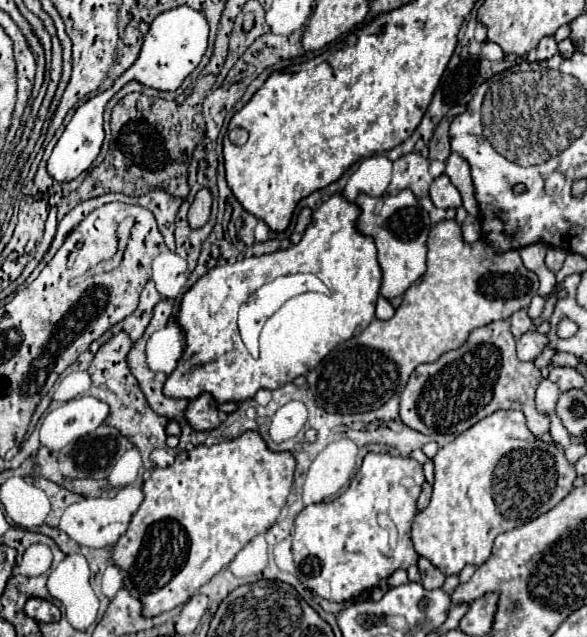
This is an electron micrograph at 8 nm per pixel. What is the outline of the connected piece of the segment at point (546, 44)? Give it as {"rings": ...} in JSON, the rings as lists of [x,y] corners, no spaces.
{"rings":[[[545,37],[545,39],[539,41],[539,45],[537,45],[537,61],[547,61],[555,53],[559,53],[559,51],[557,51],[557,43],[555,43],[553,37]]]}

